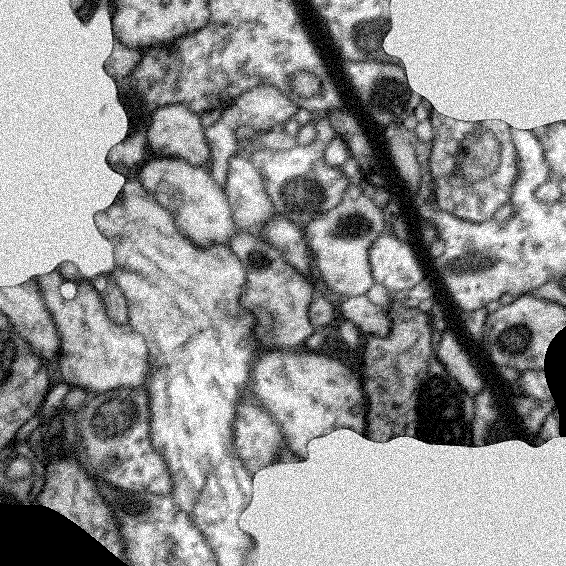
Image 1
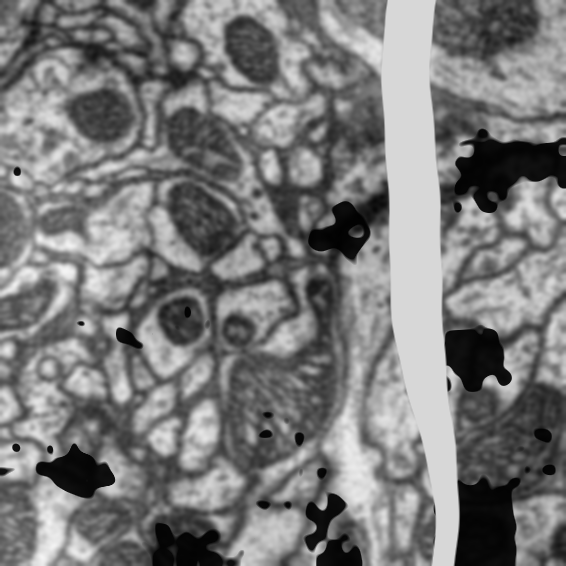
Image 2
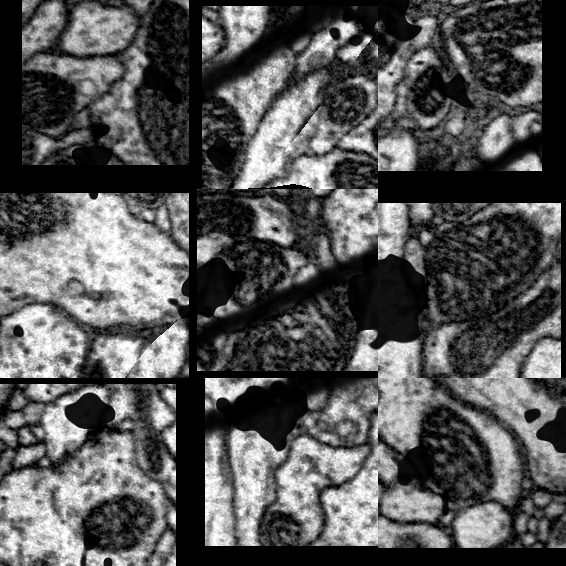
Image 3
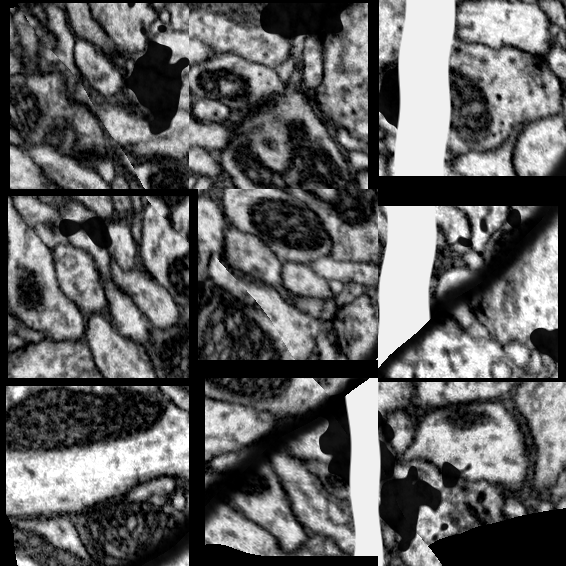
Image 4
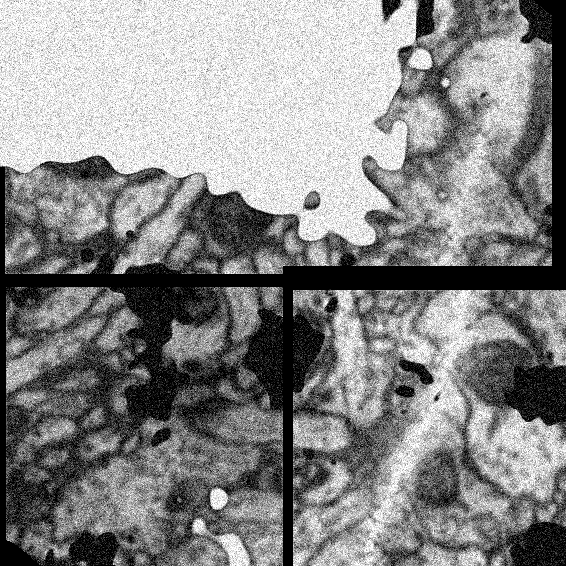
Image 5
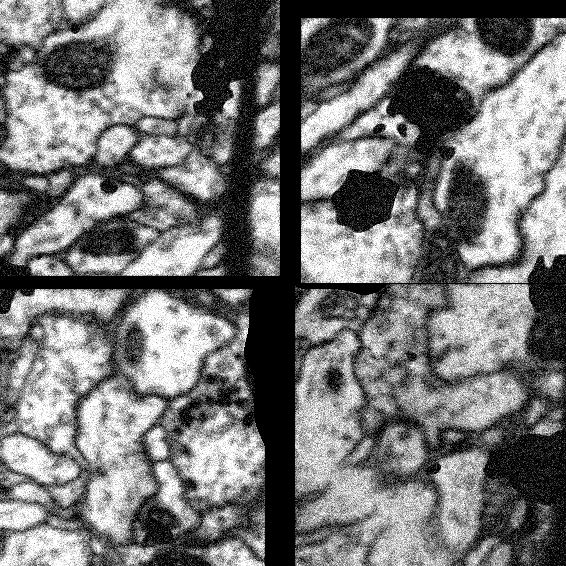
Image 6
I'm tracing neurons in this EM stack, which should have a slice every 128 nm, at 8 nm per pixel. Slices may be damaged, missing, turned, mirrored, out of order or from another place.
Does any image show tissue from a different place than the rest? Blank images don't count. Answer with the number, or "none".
none

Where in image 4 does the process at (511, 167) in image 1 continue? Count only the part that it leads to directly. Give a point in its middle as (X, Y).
(464, 96)

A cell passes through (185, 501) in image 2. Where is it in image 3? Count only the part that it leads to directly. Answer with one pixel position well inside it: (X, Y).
(95, 30)

